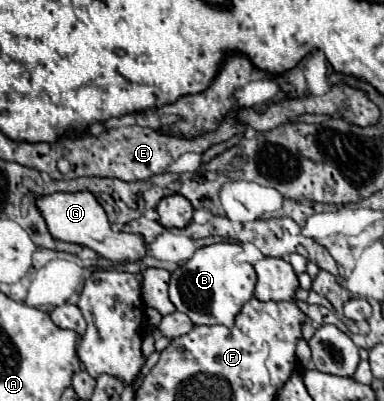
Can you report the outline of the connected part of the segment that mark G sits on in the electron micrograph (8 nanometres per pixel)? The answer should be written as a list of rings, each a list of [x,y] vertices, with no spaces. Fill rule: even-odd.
[[[77,191],[77,193],[53,193],[37,199],[37,209],[41,211],[49,233],[65,243],[77,243],[83,247],[93,249],[97,255],[111,259],[111,261],[137,261],[145,255],[145,245],[139,235],[129,233],[115,233],[107,219],[105,209],[95,199],[91,191]]]

